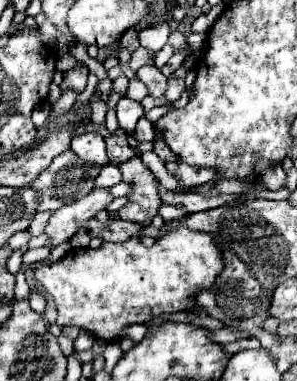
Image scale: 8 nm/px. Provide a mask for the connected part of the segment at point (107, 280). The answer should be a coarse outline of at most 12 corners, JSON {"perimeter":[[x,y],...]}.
{"perimeter":[[180,227],[70,249],[36,279],[74,325],[116,343],[192,311],[224,261]]}

